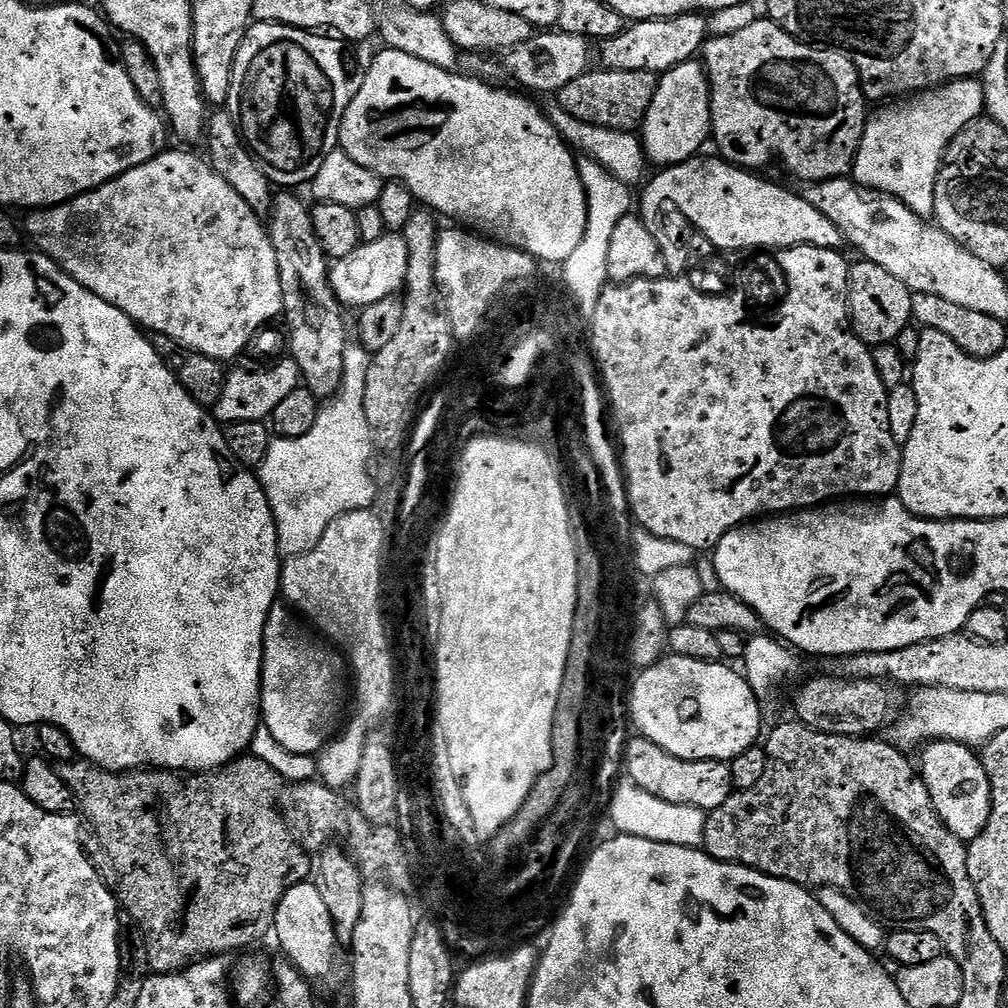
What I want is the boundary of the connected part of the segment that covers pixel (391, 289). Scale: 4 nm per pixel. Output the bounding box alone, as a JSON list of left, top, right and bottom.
[331,234,410,310]

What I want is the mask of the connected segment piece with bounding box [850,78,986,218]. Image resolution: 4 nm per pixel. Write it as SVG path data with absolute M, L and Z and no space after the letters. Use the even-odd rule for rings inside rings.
M976 78L950 80L947 84L915 93L903 102L881 108L884 108L881 112L867 117L856 161L852 164L851 179L865 190L898 198L914 210L914 214L931 217L936 181L941 175L940 160L942 164L948 143L967 124L985 115L983 83Z

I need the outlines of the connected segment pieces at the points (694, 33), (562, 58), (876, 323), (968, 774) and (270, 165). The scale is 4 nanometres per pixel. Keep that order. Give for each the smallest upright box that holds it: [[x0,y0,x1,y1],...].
[[599,12,709,72],[503,30,591,94],[848,258,913,344],[918,740,992,842],[226,22,358,190]]

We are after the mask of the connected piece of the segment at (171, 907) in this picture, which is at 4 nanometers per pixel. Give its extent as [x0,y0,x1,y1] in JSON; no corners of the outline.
[58,754,314,974]

